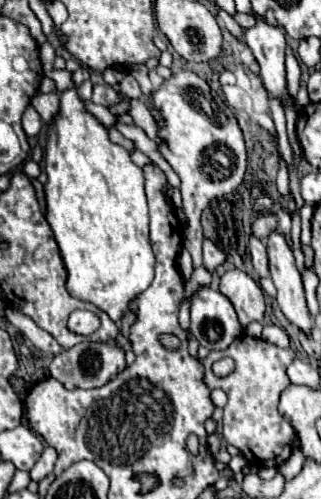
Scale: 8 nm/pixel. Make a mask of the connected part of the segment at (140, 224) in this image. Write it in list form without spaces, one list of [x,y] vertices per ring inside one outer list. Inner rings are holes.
[[[77,68],[73,74],[73,86],[57,90],[51,78],[43,78],[41,90],[55,92],[59,96],[59,112],[49,122],[47,146],[45,146],[45,196],[47,196],[47,222],[55,234],[61,250],[61,258],[67,268],[67,290],[73,298],[95,304],[105,310],[113,322],[119,322],[129,302],[149,286],[153,280],[155,256],[149,244],[149,210],[143,190],[143,170],[131,162],[129,152],[109,140],[107,128],[85,108],[85,100],[79,96],[79,86],[89,80],[87,68]]]

